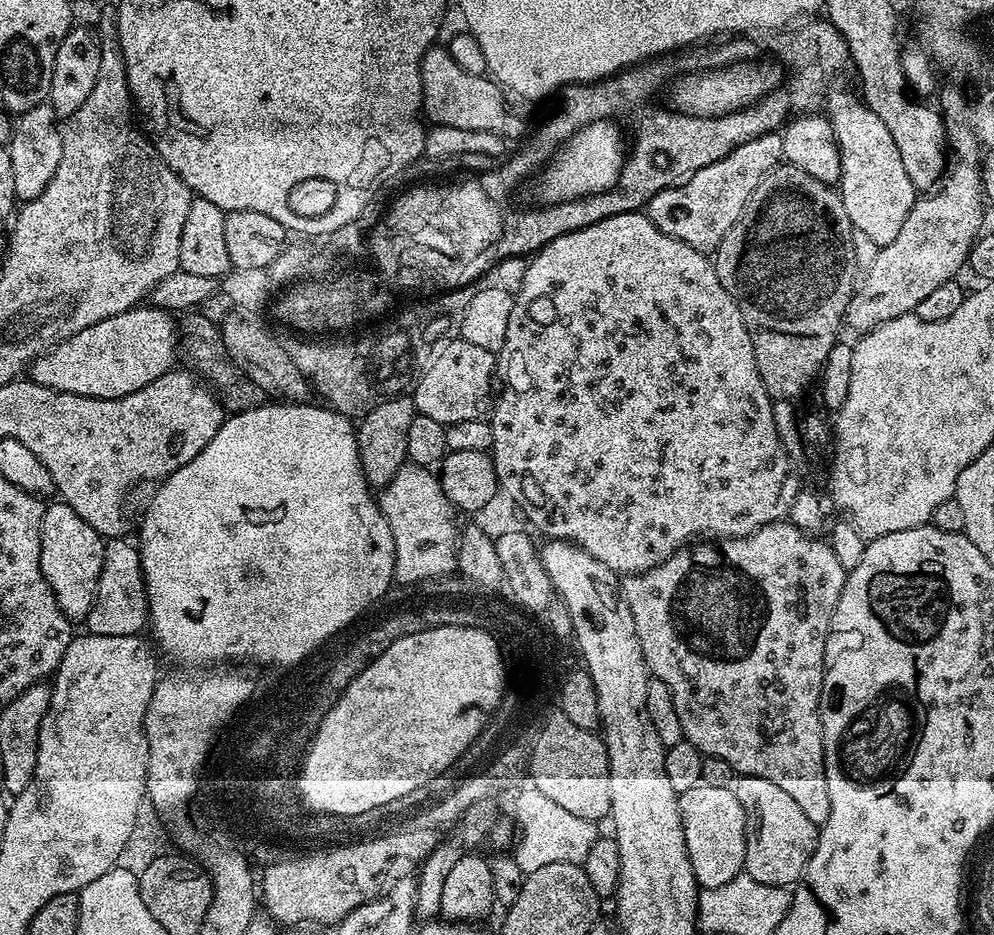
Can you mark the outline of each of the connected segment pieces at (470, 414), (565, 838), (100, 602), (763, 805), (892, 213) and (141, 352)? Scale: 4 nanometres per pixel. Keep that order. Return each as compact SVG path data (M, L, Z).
M455 340L438 354L431 364L430 370L422 374L416 383L414 399L417 413L426 418L434 418L434 422L445 426L454 422L466 422L466 418L485 419L490 412L490 404L484 399L492 388L492 372L497 371L497 357L490 350L482 350L482 346L473 346L465 340Z
M525 786L517 794L516 801L512 804L512 812L516 815L515 827L518 829L514 855L518 866L526 874L554 862L583 865L586 854L590 854L590 846L594 846L598 838L597 825L593 821L577 818L574 814L562 810L558 802L546 798L542 790L531 786Z
M108 538L102 554L102 574L98 574L98 590L90 606L87 631L94 636L134 636L143 633L148 618L148 594L144 590L144 571L140 550L128 538Z
M737 775L734 791L746 814L744 872L754 878L754 882L762 882L765 886L788 888L795 885L814 854L818 825L806 818L790 794L774 786L774 782L766 782L766 778Z
M852 92L827 93L826 115L828 121L832 123L834 138L840 144L840 179L838 181L838 191L842 198L842 206L846 206L846 214L850 218L853 229L861 231L879 246L894 242L898 238L898 230L902 230L902 222L910 214L912 207L916 205L918 199L918 189L910 182L910 174L906 174L902 166L902 157L898 154L898 146L894 146L894 138L890 130L864 104L859 95Z
M137 306L122 314L114 314L110 318L102 318L102 322L94 322L94 326L86 326L86 330L78 330L61 344L54 345L44 352L30 365L30 378L34 383L53 388L66 394L78 394L90 398L113 400L126 394L134 394L142 390L142 386L150 386L162 374L173 371L176 360L176 324L173 313L153 306Z

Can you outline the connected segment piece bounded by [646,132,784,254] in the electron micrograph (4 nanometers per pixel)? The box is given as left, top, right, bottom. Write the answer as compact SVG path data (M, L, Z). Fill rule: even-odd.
M781 133L762 134L762 138L754 138L754 142L746 142L726 154L726 158L698 170L690 182L654 194L646 205L646 215L662 234L670 234L670 238L678 238L705 254L711 253L722 242L726 230L738 222L758 182L781 163L783 155Z

